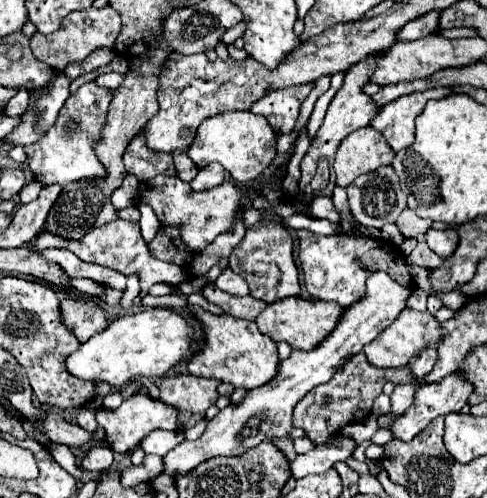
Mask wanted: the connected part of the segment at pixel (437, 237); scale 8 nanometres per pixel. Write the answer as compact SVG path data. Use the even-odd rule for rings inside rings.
M430 229L426 233L426 243L442 259L448 259L456 251L460 239L458 239L456 229Z

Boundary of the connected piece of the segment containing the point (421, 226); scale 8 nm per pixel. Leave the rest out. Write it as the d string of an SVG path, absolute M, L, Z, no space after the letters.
M404 209L396 221L396 227L404 237L416 237L420 233L426 233L430 225L432 225L432 219L420 219L412 209Z

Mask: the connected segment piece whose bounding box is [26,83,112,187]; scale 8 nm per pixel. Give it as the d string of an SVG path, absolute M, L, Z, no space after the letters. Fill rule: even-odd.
M94 83L82 85L76 95L70 95L66 99L64 107L60 109L60 115L58 115L56 123L48 129L48 133L38 143L26 147L28 167L34 173L36 181L40 181L44 185L58 183L58 185L66 187L72 181L104 179L108 175L106 169L104 169L104 165L96 157L94 145L102 139L102 127L106 123L106 113L108 113L110 101L112 101L112 93L108 89L104 89L104 87L96 87ZM72 117L80 119L80 127L74 133L74 137L66 137L64 125Z

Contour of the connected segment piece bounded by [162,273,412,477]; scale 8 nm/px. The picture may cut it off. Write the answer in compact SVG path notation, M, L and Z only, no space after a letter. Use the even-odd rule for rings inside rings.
M374 273L366 281L366 297L360 303L354 303L352 307L346 309L344 319L340 319L336 331L332 331L332 335L328 335L328 339L324 339L320 347L306 351L306 353L292 351L292 355L280 363L280 375L276 375L276 379L272 379L268 387L258 387L256 391L248 391L240 403L228 405L226 409L222 409L208 423L200 439L182 441L172 451L168 451L162 459L164 473L170 477L180 477L180 475L190 473L196 465L212 457L218 457L218 455L236 457L256 447L256 443L262 443L264 439L274 441L274 439L290 437L290 431L294 429L292 409L296 407L296 403L312 387L326 383L344 365L346 359L360 353L366 343L370 343L376 335L380 335L380 331L384 331L384 327L388 327L388 323L392 323L400 315L400 311L406 307L406 299L410 297L410 293L412 291L392 281L390 275Z

